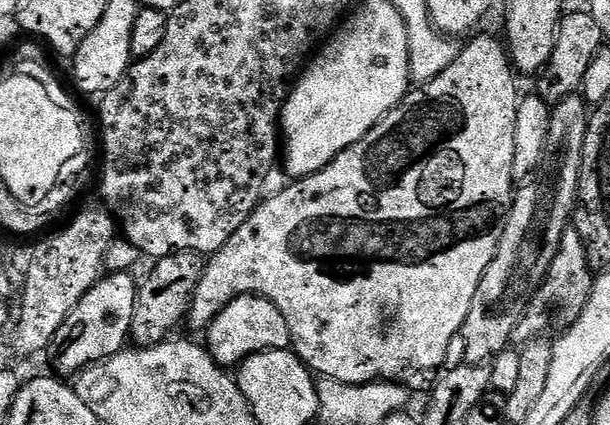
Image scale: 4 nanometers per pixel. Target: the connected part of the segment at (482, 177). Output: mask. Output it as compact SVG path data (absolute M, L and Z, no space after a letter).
M475 35L475 36L474 36L474 37L473 37L473 38L470 38L470 39L474 39L474 38L475 38L475 40L470 40L470 41L468 41L468 42L467 42L467 44L466 44L466 48L465 48L465 44L464 44L464 47L463 47L463 48L462 48L462 49L461 49L461 51L459 51L459 53L458 53L458 56L457 56L457 57L456 57L456 58L455 58L455 60L454 60L454 61L453 61L453 62L452 62L452 64L451 64L451 65L450 65L450 66L448 66L448 68L447 68L447 69L446 69L446 70L444 70L444 71L443 71L443 72L442 72L442 73L441 73L441 74L440 74L440 75L438 75L438 76L437 76L437 77L436 77L436 78L432 78L432 79L431 79L431 80L428 80L428 81L425 81L425 83L423 83L423 84L422 84L422 85L421 85L421 86L418 86L418 87L415 87L415 88L414 88L414 89L413 89L413 90L411 90L411 91L409 91L409 92L407 92L407 93L406 93L406 96L405 96L405 98L403 98L403 99L402 99L402 101L401 101L401 102L399 102L399 104L398 104L398 105L396 105L396 107L394 107L394 109L392 109L392 110L391 110L391 112L389 112L389 114L387 114L387 115L386 115L386 116L385 116L385 118L384 118L384 119L383 119L383 120L381 120L381 121L380 121L380 122L376 122L376 126L372 126L372 130L368 130L368 134L364 134L364 138L360 138L360 142L356 142L356 143L355 143L355 144L353 144L353 145L352 145L352 146L348 146L348 150L344 150L344 151L343 151L343 152L341 152L341 153L340 153L340 154L336 154L336 158L332 158L332 162L328 162L328 166L324 166L324 167L323 167L323 168L322 168L322 169L321 169L321 170L319 170L319 172L313 172L313 173L312 173L312 174L311 174L311 176L303 176L303 177L301 177L301 178L298 178L298 179L295 179L295 180L294 180L294 181L293 181L293 182L290 182L290 185L288 185L288 186L287 186L287 188L286 188L286 189L284 189L284 190L283 190L283 192L278 192L278 193L276 193L276 194L275 194L275 196L274 196L274 197L272 197L272 198L271 198L271 200L269 200L269 198L266 198L266 199L263 199L263 200L262 200L262 201L261 201L261 203L259 203L259 205L258 205L258 208L257 208L257 210L256 210L256 211L255 211L255 212L254 212L254 213L252 213L252 214L251 214L251 216L250 216L250 220L249 220L249 221L248 221L248 222L244 222L244 226L240 226L240 230L236 230L236 234L232 234L232 238L228 238L228 242L224 242L224 246L223 246L223 247L222 247L222 249L220 249L220 250L219 250L219 252L215 252L215 253L213 253L213 255L211 255L211 256L210 256L210 257L209 257L209 259L207 259L207 261L206 261L206 269L205 269L205 270L204 270L204 274L203 274L203 275L202 275L202 277L201 277L201 278L200 278L200 282L199 282L199 283L198 283L198 285L197 285L197 286L196 286L196 290L195 290L195 291L194 291L194 296L193 296L193 297L192 297L192 299L191 299L191 300L190 300L190 311L189 311L189 313L188 313L188 324L191 324L191 326L192 326L192 327L194 327L194 328L199 328L199 330L205 330L205 329L207 329L207 328L209 328L209 327L210 327L210 323L211 323L211 322L213 322L213 320L214 320L214 319L215 319L215 318L216 318L216 314L220 314L220 310L224 310L224 306L228 306L228 305L229 305L229 304L230 304L230 303L231 303L231 302L233 302L233 300L235 300L235 299L236 299L236 297L238 297L238 296L263 296L263 298L264 298L264 299L265 299L265 300L267 300L267 301L268 301L268 302L272 302L272 303L273 303L273 304L274 304L274 305L275 305L275 306L276 306L276 310L280 310L280 314L284 314L284 322L288 322L288 330L289 330L289 331L290 331L290 343L291 343L291 345L292 345L292 351L294 351L294 353L296 353L296 355L297 355L297 356L298 356L298 357L300 357L300 359L301 359L301 360L302 360L302 362L303 362L303 364L305 364L305 365L306 365L306 367L307 367L307 368L309 368L309 369L310 369L310 371L311 371L311 373L314 373L314 374L317 374L317 375L318 375L318 376L319 376L319 377L322 377L322 378L323 378L323 377L326 377L326 378L328 378L328 379L334 379L334 380L335 380L335 381L336 381L336 382L340 382L340 383L346 383L346 384L368 384L368 383L372 383L372 382L374 382L374 381L393 381L393 382L394 382L394 383L395 383L395 384L398 384L398 385L401 385L401 386L403 386L403 388L405 388L405 389L407 389L407 390L409 390L409 391L410 391L410 392L411 392L411 393L414 393L414 394L415 394L415 392L423 392L423 394L426 394L426 393L429 393L429 392L430 392L430 391L431 391L431 389L433 389L433 387L434 387L434 385L435 385L435 384L437 384L437 383L438 383L438 381L439 381L439 379L440 379L440 372L437 372L437 370L436 370L436 369L434 369L434 368L438 368L438 367L440 367L440 366L441 366L441 364L442 364L442 363L444 363L444 362L445 362L445 360L446 360L446 355L448 355L448 354L449 354L449 352L450 352L450 347L452 347L452 346L453 346L453 344L456 344L456 341L457 341L457 340L458 340L458 339L459 339L459 336L460 336L460 333L461 333L461 331L462 331L462 327L463 327L463 326L464 326L464 322L465 322L465 321L466 321L466 319L467 319L467 318L468 318L468 309L469 309L469 308L471 308L471 306L472 306L472 298L476 298L476 286L480 286L480 278L484 278L484 270L488 270L488 266L489 266L489 265L490 265L490 263L491 263L491 262L492 262L492 258L493 258L493 257L494 257L494 255L495 255L495 254L496 254L496 250L497 250L497 249L498 249L498 243L499 243L499 242L500 242L500 238L501 238L501 237L502 237L502 235L503 235L503 234L504 234L504 226L505 226L505 225L506 225L506 219L507 219L507 218L508 218L508 214L509 214L509 213L510 213L510 208L511 208L511 207L512 207L512 205L513 205L513 204L514 204L514 194L515 194L515 191L516 191L516 181L515 181L515 179L514 179L514 175L513 175L513 174L512 174L512 154L516 154L516 110L517 110L517 109L518 109L518 101L519 101L519 99L520 99L520 91L519 91L519 92L518 92L518 84L517 84L517 82L516 82L516 81L514 81L514 79L516 79L516 73L515 73L515 70L514 70L514 66L513 66L513 64L511 64L511 63L510 63L510 58L509 58L509 55L508 55L508 52L507 52L507 49L506 49L506 48L505 48L505 47L504 47L504 44L503 44L503 41L502 41L502 40L501 40L501 39L499 39L499 37L498 37L498 40L497 40L497 38L496 38L496 37L494 37L494 36L478 36L478 37L477 37L477 36L478 36L478 35Z

